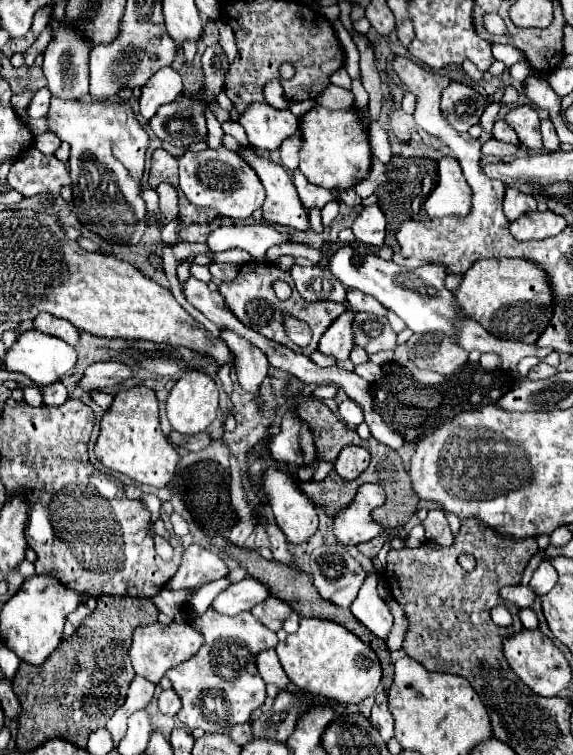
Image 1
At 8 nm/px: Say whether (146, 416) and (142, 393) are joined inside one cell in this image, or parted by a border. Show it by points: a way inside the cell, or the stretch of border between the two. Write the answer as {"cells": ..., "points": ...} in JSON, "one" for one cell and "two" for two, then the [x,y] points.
{"cells":"one","points":[[152,405]]}

